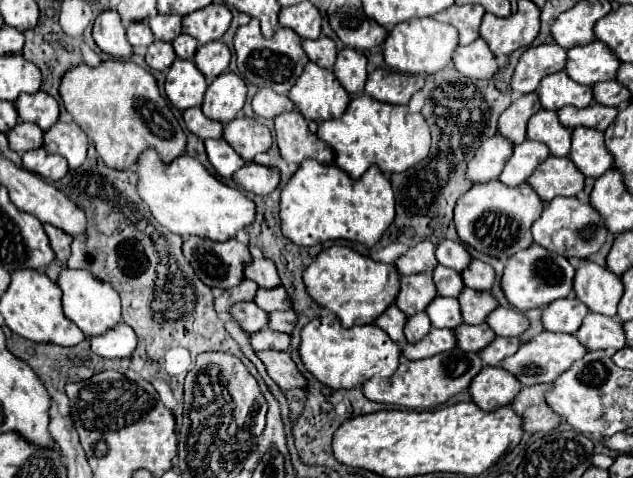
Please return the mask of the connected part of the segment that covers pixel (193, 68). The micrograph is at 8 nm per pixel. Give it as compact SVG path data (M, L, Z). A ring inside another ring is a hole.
M174 60L166 74L166 96L178 110L200 106L206 88L206 78L192 60Z

